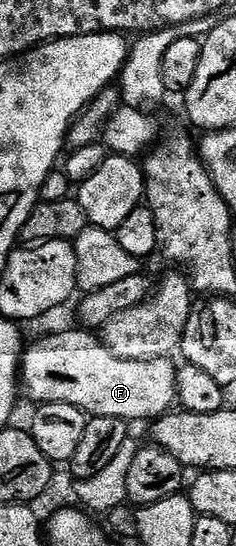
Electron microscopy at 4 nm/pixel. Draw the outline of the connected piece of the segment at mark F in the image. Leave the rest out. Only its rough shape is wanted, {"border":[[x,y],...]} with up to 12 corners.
{"border":[[85,328],[25,347],[34,404],[128,424],[171,413],[178,366],[124,360]]}

